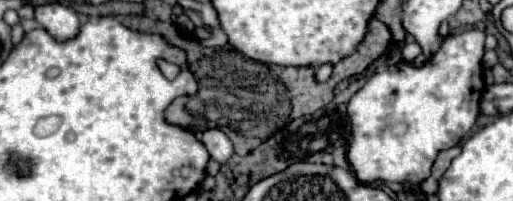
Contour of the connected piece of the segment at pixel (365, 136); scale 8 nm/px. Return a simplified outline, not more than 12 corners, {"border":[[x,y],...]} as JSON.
{"border":[[485,32],[375,72],[347,106],[359,182],[419,184],[479,118]]}

